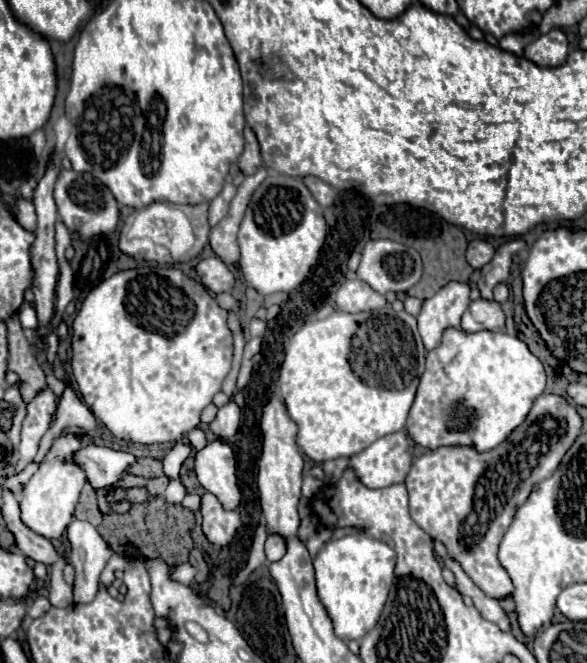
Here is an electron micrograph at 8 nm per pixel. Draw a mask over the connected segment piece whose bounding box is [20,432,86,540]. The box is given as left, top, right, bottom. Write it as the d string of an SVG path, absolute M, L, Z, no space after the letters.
M70 432L56 438L50 452L42 460L38 472L32 476L32 480L26 484L26 488L22 492L22 500L20 500L22 522L32 532L36 532L38 536L44 536L48 540L60 538L64 534L68 522L72 520L72 512L78 502L78 494L80 494L82 486L86 484L86 476L84 476L82 468L78 468L74 464L64 464L64 458L70 456L72 452L76 452L80 448L80 442L82 442L80 436L70 434Z

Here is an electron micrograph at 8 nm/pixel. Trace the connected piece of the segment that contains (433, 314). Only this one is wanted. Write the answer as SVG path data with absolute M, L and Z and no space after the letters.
M450 282L440 288L432 298L424 300L418 314L418 332L426 350L438 348L446 328L458 328L460 318L470 304L470 286Z

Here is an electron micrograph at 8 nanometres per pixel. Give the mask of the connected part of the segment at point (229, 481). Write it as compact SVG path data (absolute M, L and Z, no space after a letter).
M208 440L208 444L194 456L194 472L198 482L212 492L226 510L240 504L240 490L236 484L236 460L228 442Z

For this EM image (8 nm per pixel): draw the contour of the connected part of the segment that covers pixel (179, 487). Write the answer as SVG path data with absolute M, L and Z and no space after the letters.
M174 478L170 480L166 492L164 492L164 498L170 502L170 504L180 504L184 498L186 498L186 486L180 478Z

